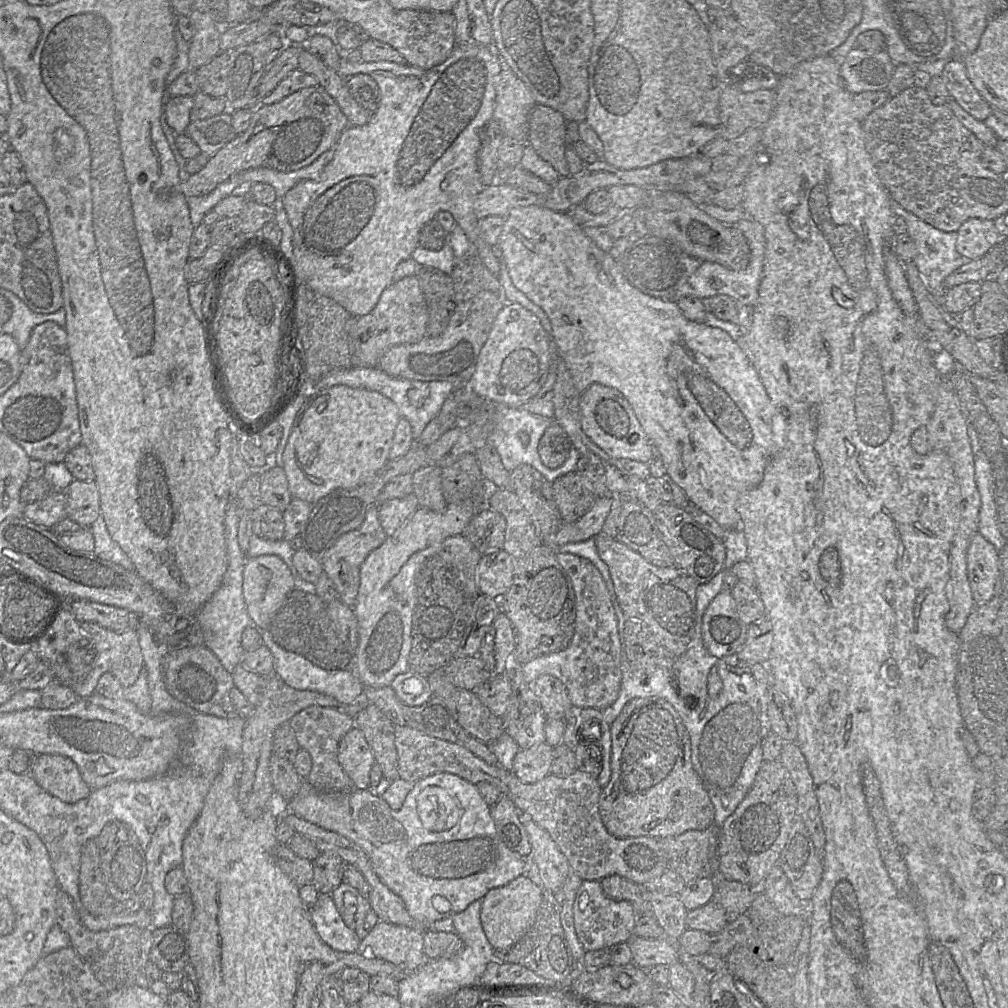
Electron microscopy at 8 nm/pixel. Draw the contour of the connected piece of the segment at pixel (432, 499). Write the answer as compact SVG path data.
M429 465L412 474L413 494L419 507L435 512L441 512L446 508L447 502L442 494L441 471L440 467Z

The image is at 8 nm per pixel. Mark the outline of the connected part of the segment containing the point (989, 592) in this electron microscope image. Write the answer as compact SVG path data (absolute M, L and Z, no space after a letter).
M976 533L967 551L967 574L975 604L989 601L999 587L999 557L995 547Z

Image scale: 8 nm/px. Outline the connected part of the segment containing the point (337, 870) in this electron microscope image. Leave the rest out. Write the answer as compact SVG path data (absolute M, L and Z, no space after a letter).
M322 852L313 860L312 883L318 892L330 893L343 881L346 863L335 852Z

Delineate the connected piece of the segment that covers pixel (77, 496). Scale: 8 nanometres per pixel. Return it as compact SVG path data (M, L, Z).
M94 481L73 482L63 492L67 518L82 528L89 528L100 515L99 493Z

